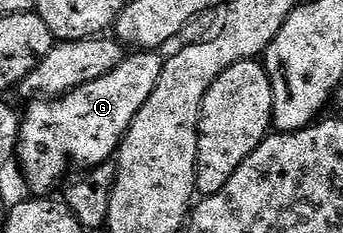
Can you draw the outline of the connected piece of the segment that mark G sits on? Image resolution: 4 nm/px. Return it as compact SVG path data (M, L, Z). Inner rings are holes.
M155 51L132 53L135 53L132 57L131 54L124 56L123 62L116 69L101 75L101 79L93 79L93 83L85 83L63 97L35 99L28 104L31 106L28 107L27 114L22 114L19 122L17 160L32 194L50 194L47 192L59 180L64 180L63 172L70 167L71 161L75 165L83 165L82 167L94 167L103 165L118 154L119 144L123 141L127 128L133 123L137 111L141 111L141 107L145 107L145 99L153 95L155 81L161 75L164 63L164 58Z

